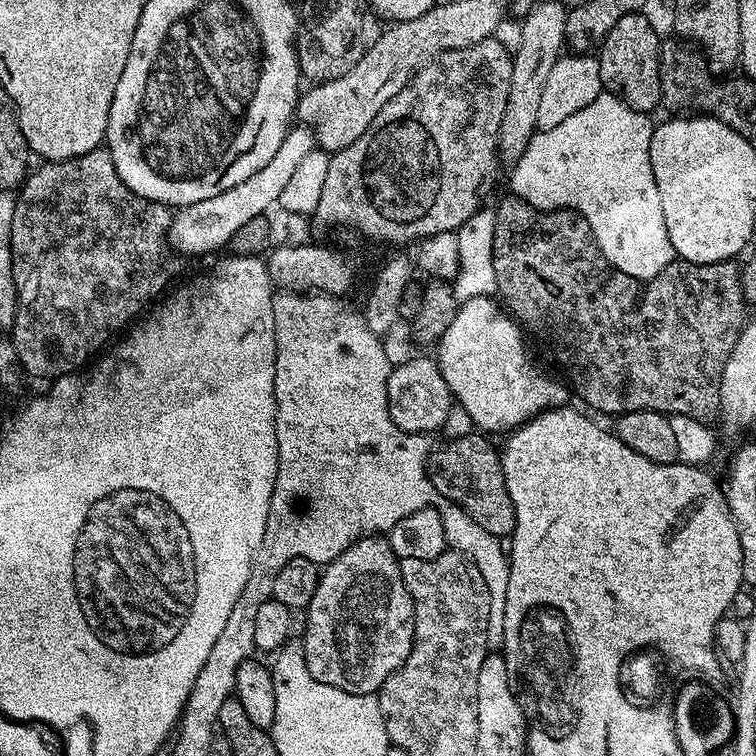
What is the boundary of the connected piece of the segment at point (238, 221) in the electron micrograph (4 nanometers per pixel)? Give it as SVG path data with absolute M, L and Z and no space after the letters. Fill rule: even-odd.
M293 126L288 129L282 146L278 146L278 154L258 170L258 174L250 174L246 182L238 182L238 186L230 186L230 190L222 190L222 194L214 194L212 198L202 198L202 202L185 204L172 217L172 225L168 227L168 240L180 252L188 256L204 256L207 252L216 252L219 248L227 249L231 245L236 231L250 218L263 216L266 206L278 200L282 190L289 185L294 170L302 160L317 147L316 134L311 127Z

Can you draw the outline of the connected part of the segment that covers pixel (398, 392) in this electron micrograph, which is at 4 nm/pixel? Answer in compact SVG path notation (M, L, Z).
M431 355L416 356L413 360L404 360L397 363L392 369L388 385L386 386L386 398L390 406L390 418L402 430L407 432L419 432L421 434L433 434L448 420L452 408L454 412L454 401L450 386L446 386L446 378L442 378L442 370Z

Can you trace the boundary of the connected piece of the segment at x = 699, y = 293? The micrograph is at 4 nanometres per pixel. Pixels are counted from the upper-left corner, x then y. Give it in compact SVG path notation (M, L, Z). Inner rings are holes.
M511 194L505 196L505 200L494 208L497 222L493 264L499 299L529 337L537 336L548 343L557 362L569 372L567 383L571 391L575 395L577 392L593 408L593 413L654 410L711 421L711 416L715 417L720 410L720 379L726 358L730 358L730 350L734 350L734 342L738 342L740 329L746 323L741 269L737 265L735 268L732 260L719 260L713 264L673 260L666 270L643 285L648 289L648 296L642 296L644 308L640 308L636 328L640 328L640 324L648 328L648 340L642 342L644 346L612 348L612 332L608 332L608 324L612 324L612 312L608 312L608 271L612 265L602 254L594 230L590 230L590 222L569 208L535 208L522 198Z

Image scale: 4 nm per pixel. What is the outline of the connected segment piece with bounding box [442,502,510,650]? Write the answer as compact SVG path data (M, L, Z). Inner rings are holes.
M451 502L445 503L442 508L444 518L444 537L448 543L448 548L454 552L461 552L467 556L478 570L482 570L482 579L486 581L486 590L490 590L490 622L488 623L488 647L496 650L504 642L504 626L506 624L506 585L510 583L510 566L508 565L510 556L502 545L501 537L490 534L466 514L464 508L458 507Z

